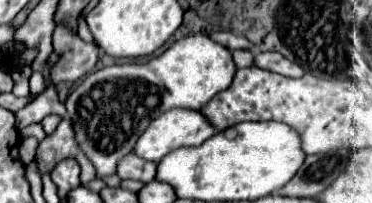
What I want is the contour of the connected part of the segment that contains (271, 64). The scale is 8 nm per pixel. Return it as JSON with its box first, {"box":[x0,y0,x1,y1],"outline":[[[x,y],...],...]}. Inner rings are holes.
{"box":[256,51,304,77],"outline":[[[270,51],[270,53],[258,53],[256,55],[256,67],[260,69],[266,69],[266,71],[272,71],[272,73],[280,73],[280,75],[286,75],[286,77],[302,77],[304,75],[304,69],[292,61],[288,61],[284,55],[276,53],[276,51]]]}

